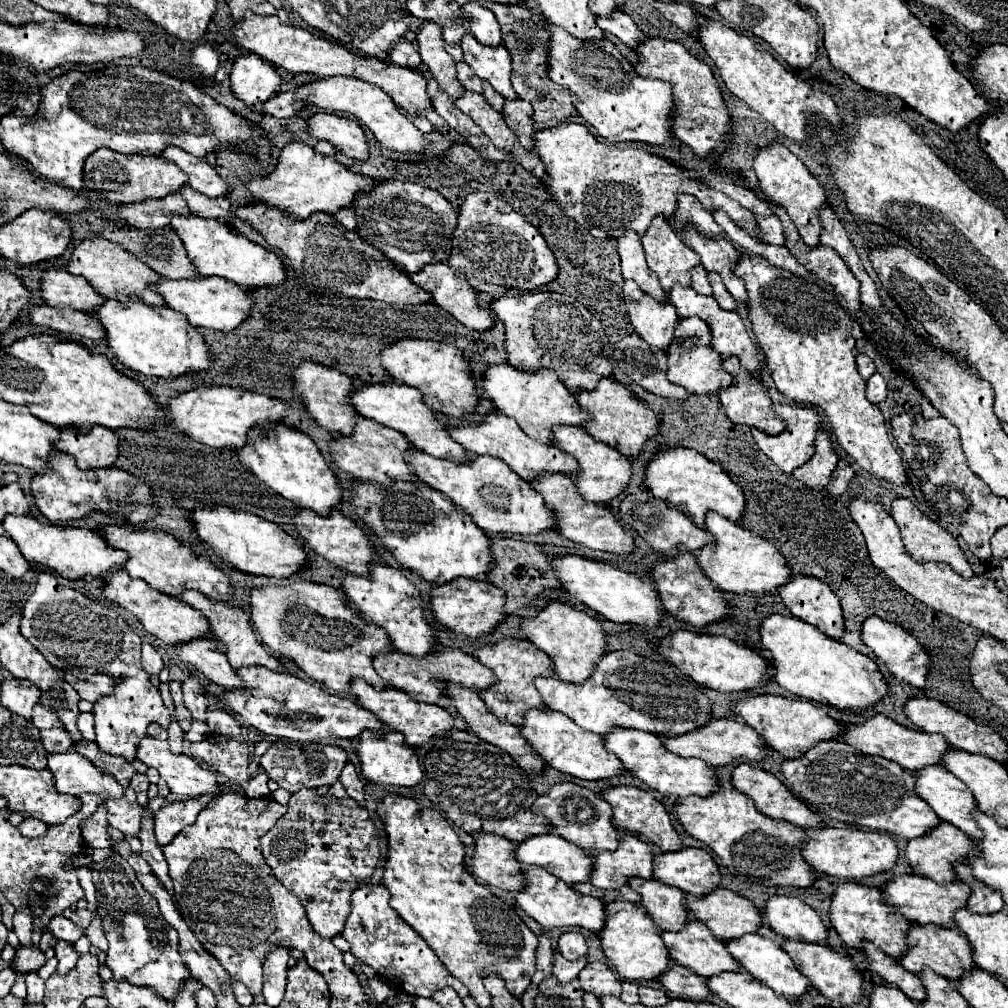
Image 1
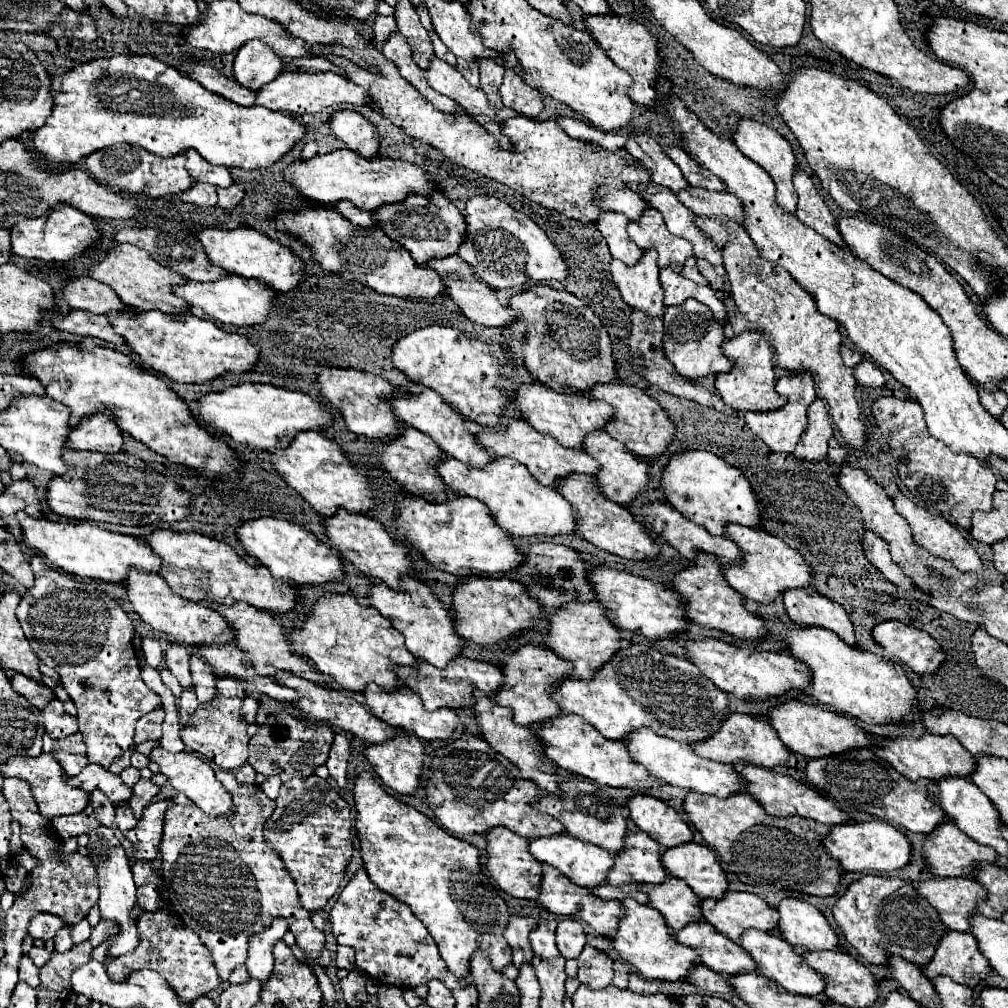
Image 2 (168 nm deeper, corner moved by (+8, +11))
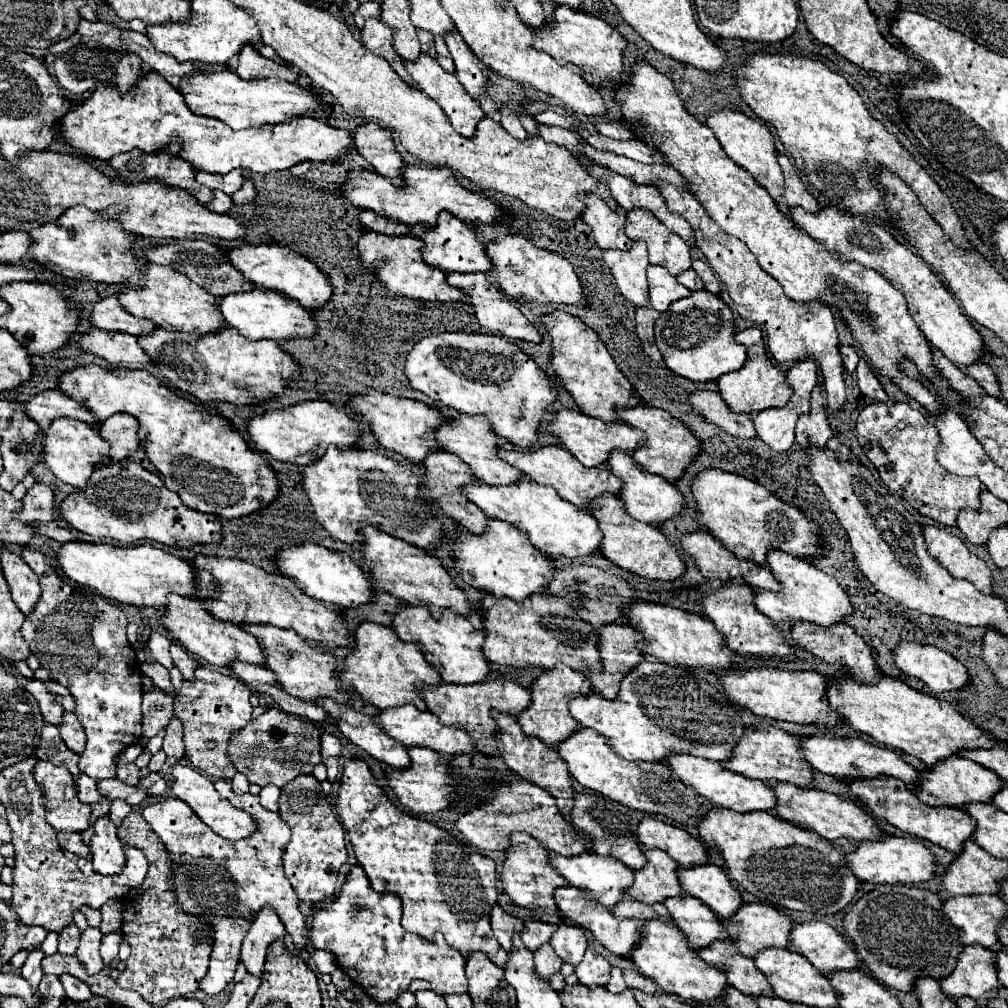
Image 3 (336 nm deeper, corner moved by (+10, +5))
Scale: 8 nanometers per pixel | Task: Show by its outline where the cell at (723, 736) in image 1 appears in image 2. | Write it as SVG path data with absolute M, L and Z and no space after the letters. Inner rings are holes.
M732 713L730 717L726 717L720 729L714 735L710 735L708 741L696 741L690 747L700 757L720 761L720 763L730 763L730 765L752 763L752 765L762 765L762 767L774 767L774 765L784 763L788 757L788 747L778 739L776 731L766 721L758 721L750 715L740 715L740 713Z

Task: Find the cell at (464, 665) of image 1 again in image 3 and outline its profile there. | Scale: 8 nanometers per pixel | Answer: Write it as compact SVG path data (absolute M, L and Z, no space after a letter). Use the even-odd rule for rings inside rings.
M490 679L490 681L480 683L480 685L446 685L446 683L440 683L436 687L424 687L420 691L420 695L426 701L430 713L434 713L440 719L440 723L456 725L464 731L476 731L484 737L494 737L500 731L496 721L490 717L492 709L498 709L498 711L504 711L510 715L518 715L532 703L528 689L524 689L522 685L516 685L512 681L504 681L504 679Z

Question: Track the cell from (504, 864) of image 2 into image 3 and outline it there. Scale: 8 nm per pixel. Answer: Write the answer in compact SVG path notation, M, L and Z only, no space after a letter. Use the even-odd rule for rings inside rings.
M514 833L512 835L512 847L506 851L506 863L504 863L504 873L502 873L502 883L504 891L512 899L514 905L520 905L524 909L532 911L544 911L554 915L556 901L554 901L554 891L558 887L568 885L568 881L548 863L552 853L540 845L532 835L528 833Z

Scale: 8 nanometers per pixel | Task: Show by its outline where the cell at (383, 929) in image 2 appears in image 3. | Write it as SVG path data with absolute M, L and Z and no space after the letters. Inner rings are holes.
M356 865L348 871L338 897L312 915L308 939L314 949L330 951L338 967L378 1003L396 1003L412 979L430 981L432 991L438 995L468 993L462 955L448 947L442 937L424 939L404 931L400 917L400 897L394 893L376 893L364 869Z

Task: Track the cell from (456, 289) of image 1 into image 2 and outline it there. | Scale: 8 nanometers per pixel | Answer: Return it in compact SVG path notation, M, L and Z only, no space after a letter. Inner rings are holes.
M450 255L444 259L430 259L426 265L432 267L440 275L440 279L446 285L448 297L462 309L462 313L470 321L484 325L484 327L502 327L502 325L510 325L516 319L516 315L508 307L498 303L494 289L488 287L486 283L482 283L478 277L474 277L474 269L470 265L466 265L458 255Z

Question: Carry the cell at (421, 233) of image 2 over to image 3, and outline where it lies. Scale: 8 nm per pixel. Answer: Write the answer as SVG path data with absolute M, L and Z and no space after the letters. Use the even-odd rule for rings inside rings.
M442 211L438 217L438 225L436 227L426 227L426 225L414 225L410 229L410 233L418 239L424 241L424 249L422 249L422 257L428 265L438 267L444 273L476 273L476 271L490 271L492 269L492 261L488 259L488 255L484 255L484 243L478 239L476 231L456 219L454 215L450 215L448 211Z

